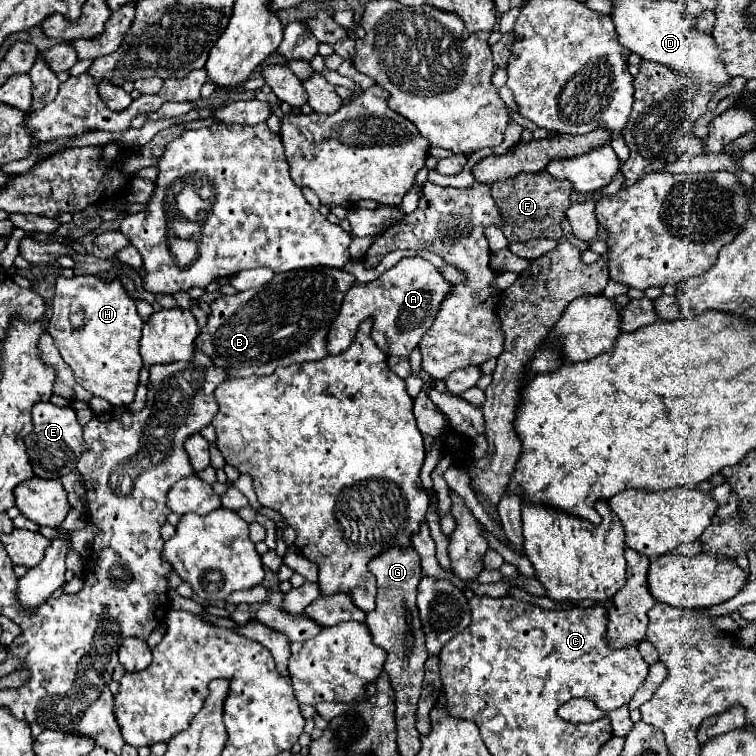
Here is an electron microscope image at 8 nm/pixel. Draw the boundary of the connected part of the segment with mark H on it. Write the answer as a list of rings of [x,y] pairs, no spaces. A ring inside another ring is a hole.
[[[55,276],[55,298],[53,316],[49,320],[49,334],[55,346],[71,366],[75,380],[93,396],[107,400],[113,406],[127,406],[133,402],[139,372],[145,366],[139,354],[143,318],[137,314],[135,298],[129,296],[127,288],[119,278],[103,280],[99,276]],[[83,312],[85,322],[81,328],[73,328],[69,314]]]

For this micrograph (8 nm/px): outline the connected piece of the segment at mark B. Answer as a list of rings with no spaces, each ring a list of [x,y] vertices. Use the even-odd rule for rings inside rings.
[[[325,266],[275,274],[271,282],[259,288],[213,300],[209,320],[201,328],[195,348],[213,362],[227,362],[225,372],[229,378],[245,378],[251,374],[263,376],[273,374],[283,366],[321,360],[329,356],[329,326],[333,324],[333,318],[337,318],[343,296],[353,284],[353,274]]]

